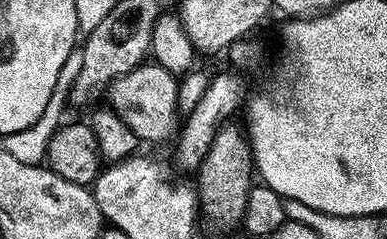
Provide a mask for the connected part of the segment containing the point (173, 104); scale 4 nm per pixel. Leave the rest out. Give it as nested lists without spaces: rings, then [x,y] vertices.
[[[146,62],[116,81],[117,93],[113,96],[112,111],[124,118],[138,141],[165,140],[178,129],[177,80],[178,77],[163,66],[156,62]]]

